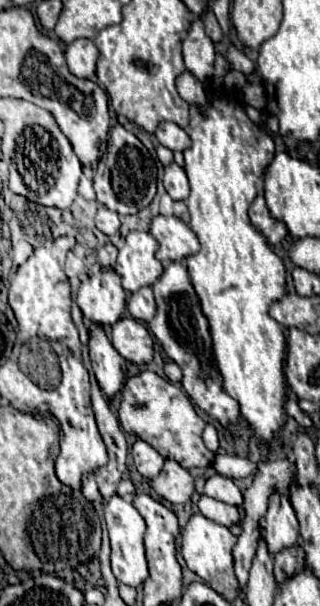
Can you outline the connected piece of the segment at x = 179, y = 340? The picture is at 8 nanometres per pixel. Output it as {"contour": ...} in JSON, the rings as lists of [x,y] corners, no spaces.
{"contour":[[[167,261],[163,275],[153,285],[153,293],[157,301],[157,313],[147,323],[149,329],[161,343],[165,355],[181,367],[183,371],[181,385],[185,393],[203,413],[209,415],[211,421],[215,421],[221,427],[223,435],[233,443],[237,439],[237,433],[233,431],[233,427],[241,419],[239,403],[235,403],[235,399],[231,399],[231,395],[223,391],[223,377],[219,375],[215,353],[211,347],[211,327],[207,323],[207,317],[203,315],[203,309],[199,307],[199,297],[195,295],[195,289],[191,287],[187,267],[181,261]]]}

